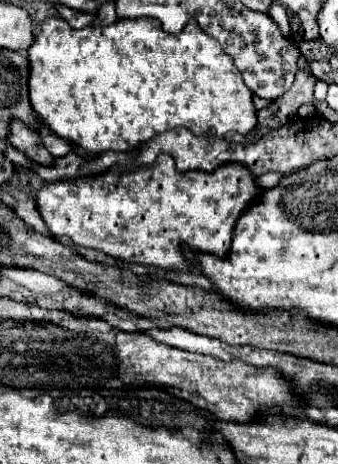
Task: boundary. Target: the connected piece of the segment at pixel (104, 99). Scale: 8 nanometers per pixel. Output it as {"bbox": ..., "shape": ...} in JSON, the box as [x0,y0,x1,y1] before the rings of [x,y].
{"bbox":[28,18,256,154],"shape":[[[48,18],[44,22],[42,32],[36,36],[34,44],[28,50],[28,60],[30,60],[30,80],[28,80],[28,86],[30,86],[30,102],[32,102],[34,112],[50,126],[50,130],[56,136],[60,136],[64,140],[70,140],[70,142],[82,146],[84,150],[92,152],[92,154],[100,154],[100,152],[106,152],[106,150],[124,152],[128,148],[138,146],[140,142],[150,140],[152,136],[156,136],[156,134],[160,134],[164,130],[178,128],[178,126],[184,126],[184,128],[192,130],[196,136],[202,136],[202,134],[208,134],[208,132],[214,130],[214,134],[218,138],[222,138],[226,132],[248,134],[256,126],[256,106],[252,102],[250,88],[244,84],[244,80],[242,80],[238,68],[234,66],[232,58],[226,52],[222,52],[218,40],[214,40],[212,36],[208,36],[202,30],[198,32],[198,22],[196,20],[190,20],[186,24],[186,28],[180,34],[174,36],[174,34],[164,32],[162,26],[160,26],[160,22],[154,20],[154,18],[118,20],[118,22],[114,22],[112,26],[106,26],[106,28],[88,26],[88,28],[82,28],[82,30],[70,28],[70,24],[66,24],[66,20],[62,20],[62,18]]]}

